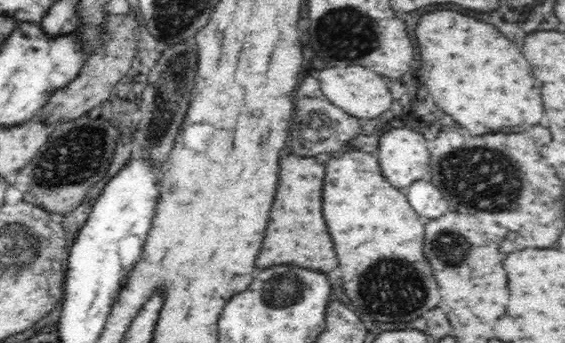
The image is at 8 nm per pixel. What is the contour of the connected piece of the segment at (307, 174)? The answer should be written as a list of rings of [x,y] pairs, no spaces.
[[[292,153],[279,160],[277,197],[257,267],[271,267],[275,263],[301,263],[301,267],[317,267],[317,271],[333,271],[337,267],[333,243],[321,215],[323,171],[321,163],[307,156]]]

